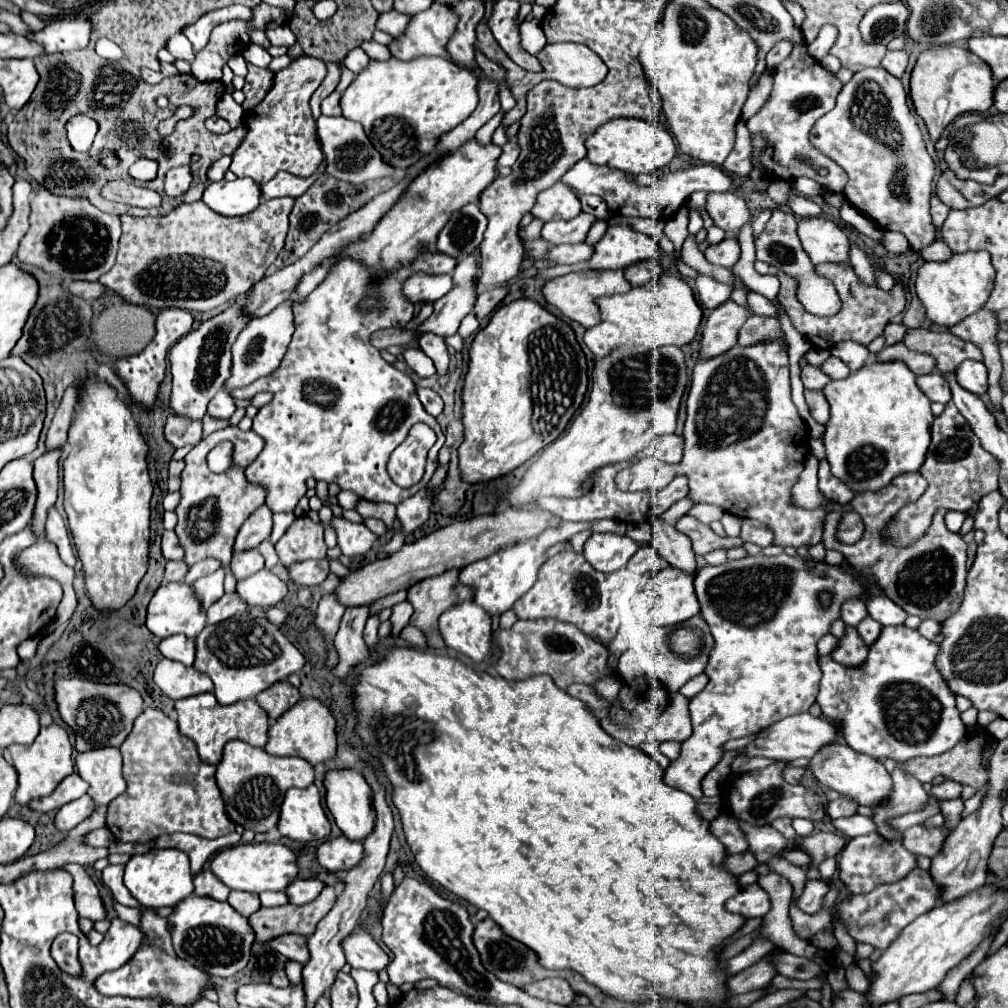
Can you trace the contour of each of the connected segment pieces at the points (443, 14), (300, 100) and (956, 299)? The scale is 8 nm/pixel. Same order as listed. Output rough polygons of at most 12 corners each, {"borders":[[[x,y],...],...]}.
{"borders":[[[433,4],[389,44],[397,60],[447,52],[459,16]],[[299,56],[243,124],[235,176],[311,176],[321,162],[309,98],[327,74]],[[989,254],[925,262],[915,290],[927,318],[951,328],[985,306]]]}

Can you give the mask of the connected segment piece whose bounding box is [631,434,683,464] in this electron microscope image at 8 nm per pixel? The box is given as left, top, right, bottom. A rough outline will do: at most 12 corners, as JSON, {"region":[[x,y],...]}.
{"region":[[663,436],[657,444],[641,450],[633,460],[645,456],[677,464],[683,458],[683,438]]}

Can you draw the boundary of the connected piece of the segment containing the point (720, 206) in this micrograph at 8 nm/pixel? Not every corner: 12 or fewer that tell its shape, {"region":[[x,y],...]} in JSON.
{"region":[[735,192],[707,194],[705,210],[729,234],[751,218]]}

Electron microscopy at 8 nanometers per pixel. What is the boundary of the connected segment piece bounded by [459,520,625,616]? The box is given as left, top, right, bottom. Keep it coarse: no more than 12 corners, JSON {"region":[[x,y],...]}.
{"region":[[617,520],[559,522],[459,570],[473,602],[503,614],[537,580],[545,550]]}

